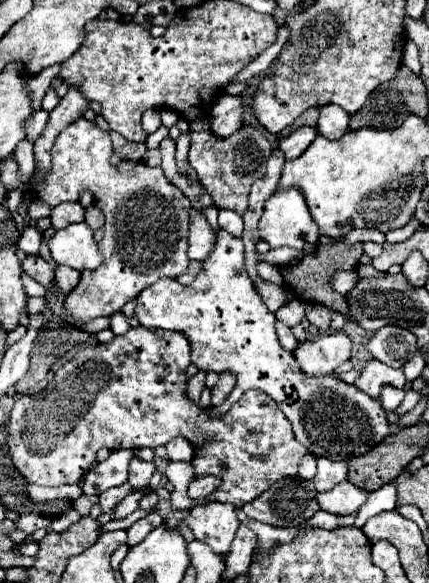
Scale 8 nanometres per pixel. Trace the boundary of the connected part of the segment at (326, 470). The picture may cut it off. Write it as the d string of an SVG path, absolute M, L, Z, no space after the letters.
M318 458L318 470L314 476L314 486L318 492L330 490L344 482L348 476L348 462L334 462L328 458Z

